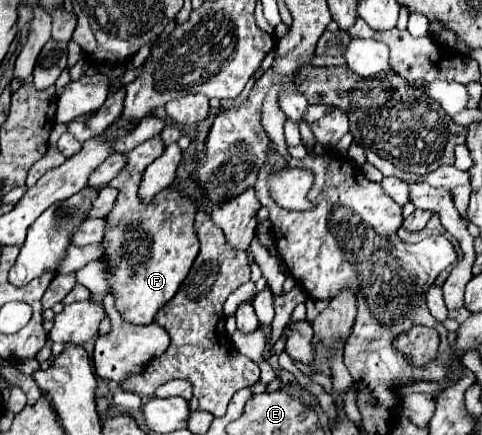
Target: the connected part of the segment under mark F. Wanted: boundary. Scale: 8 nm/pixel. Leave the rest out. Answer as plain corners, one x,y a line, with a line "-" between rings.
161,135
147,139
139,147
125,153
125,169
117,175
117,179
109,181
111,187
119,189
119,195
113,209
105,217
101,257
107,263
107,281
109,291
115,297
115,307
121,317
133,325
153,323
157,309
177,293
199,253
199,239
193,227
195,205
179,189
165,187
153,197
151,203
143,203
139,199
137,191
143,171
163,155
163,149
165,145

